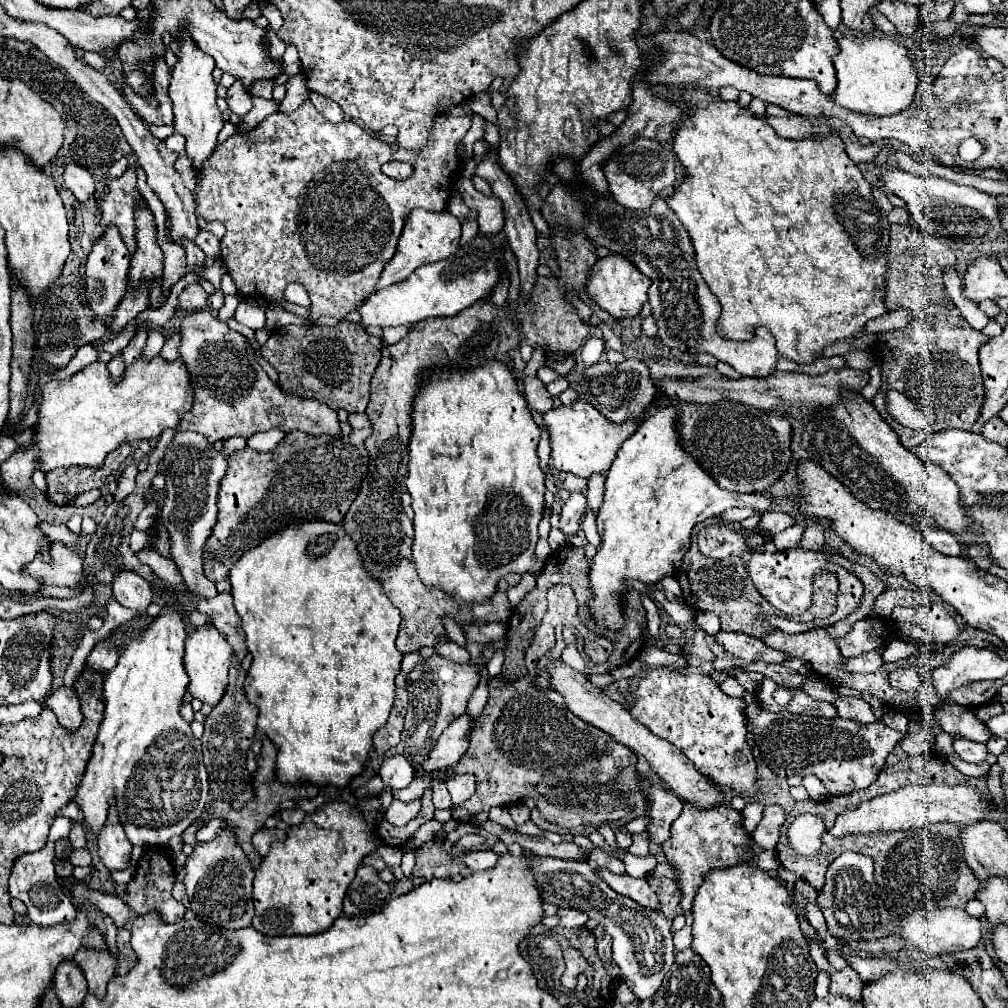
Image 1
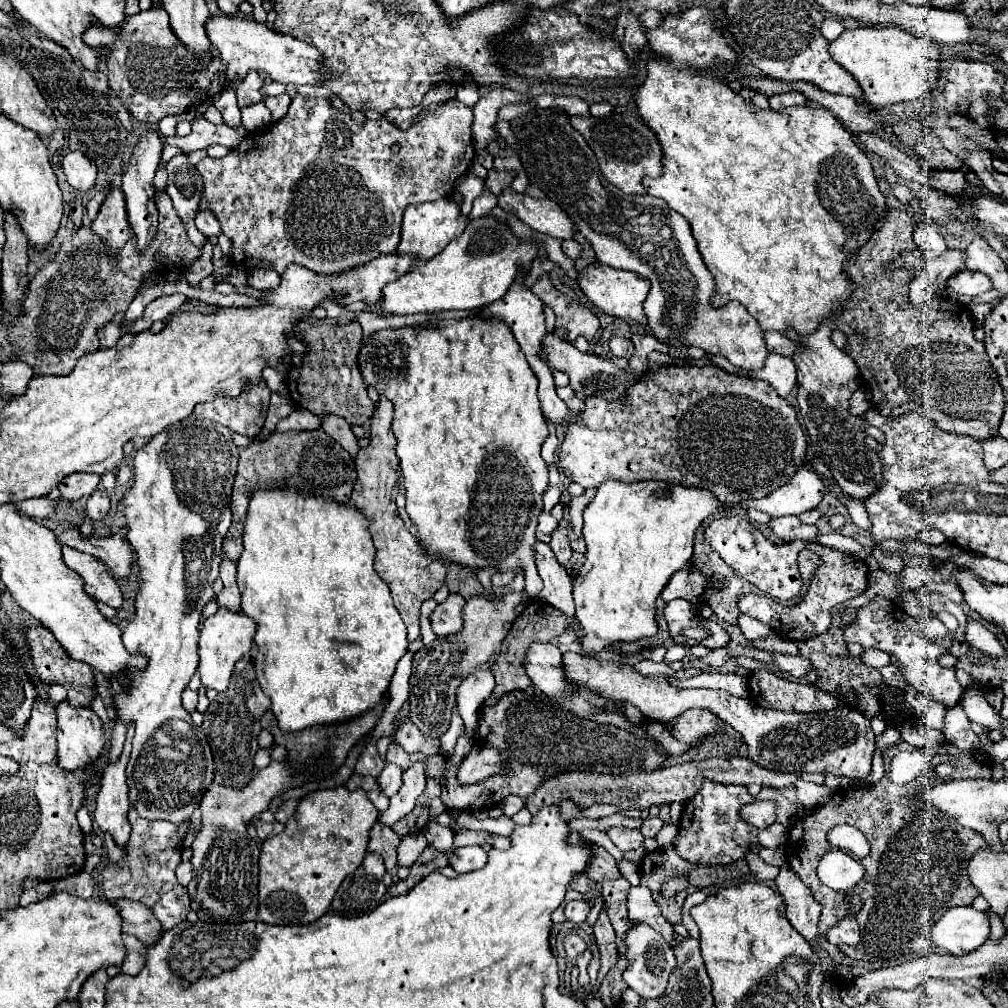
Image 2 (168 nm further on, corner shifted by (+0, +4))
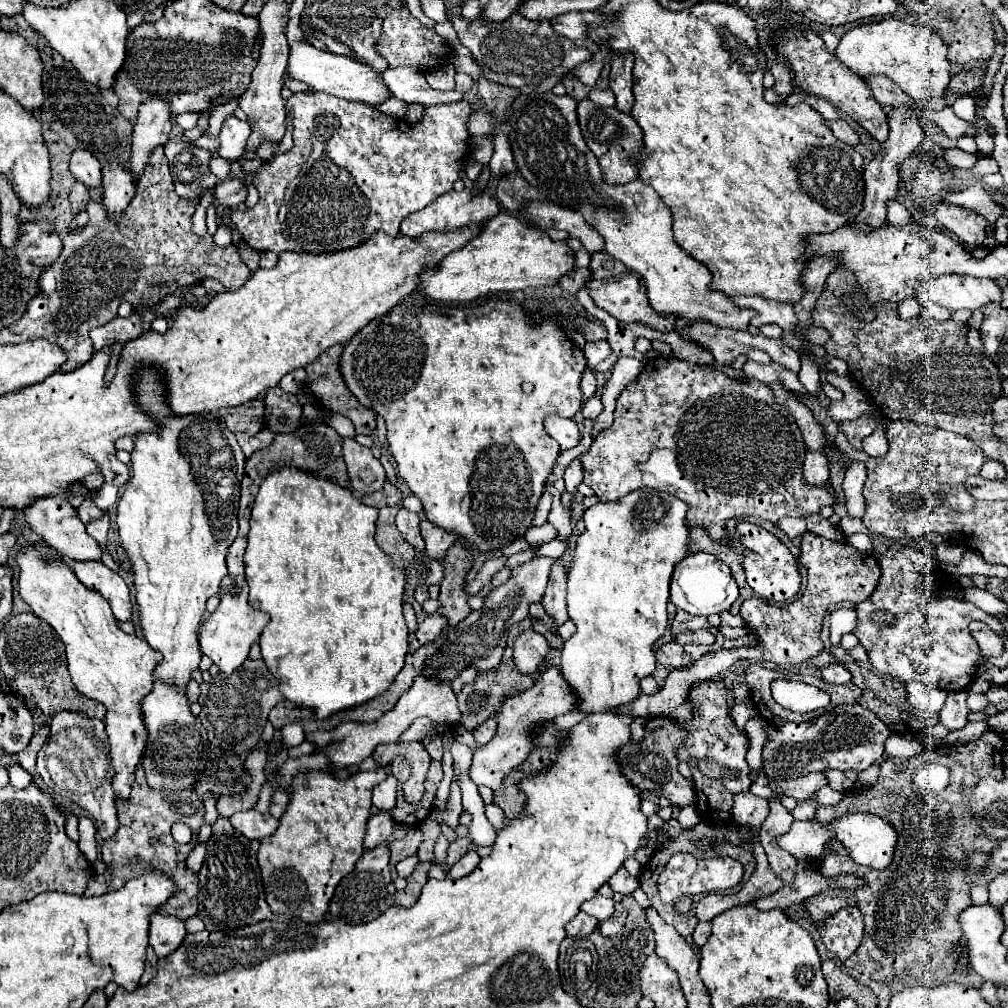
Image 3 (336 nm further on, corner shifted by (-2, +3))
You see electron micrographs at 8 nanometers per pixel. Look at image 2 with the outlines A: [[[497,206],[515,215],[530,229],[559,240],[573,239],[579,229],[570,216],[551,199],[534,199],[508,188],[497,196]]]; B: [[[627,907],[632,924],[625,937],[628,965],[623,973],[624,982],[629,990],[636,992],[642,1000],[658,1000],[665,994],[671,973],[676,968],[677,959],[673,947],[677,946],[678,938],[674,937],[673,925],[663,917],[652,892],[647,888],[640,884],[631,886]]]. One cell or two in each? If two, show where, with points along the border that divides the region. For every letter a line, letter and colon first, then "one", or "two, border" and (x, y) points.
A: one
B: two, border (632, 923), (644, 923), (651, 926), (672, 948)

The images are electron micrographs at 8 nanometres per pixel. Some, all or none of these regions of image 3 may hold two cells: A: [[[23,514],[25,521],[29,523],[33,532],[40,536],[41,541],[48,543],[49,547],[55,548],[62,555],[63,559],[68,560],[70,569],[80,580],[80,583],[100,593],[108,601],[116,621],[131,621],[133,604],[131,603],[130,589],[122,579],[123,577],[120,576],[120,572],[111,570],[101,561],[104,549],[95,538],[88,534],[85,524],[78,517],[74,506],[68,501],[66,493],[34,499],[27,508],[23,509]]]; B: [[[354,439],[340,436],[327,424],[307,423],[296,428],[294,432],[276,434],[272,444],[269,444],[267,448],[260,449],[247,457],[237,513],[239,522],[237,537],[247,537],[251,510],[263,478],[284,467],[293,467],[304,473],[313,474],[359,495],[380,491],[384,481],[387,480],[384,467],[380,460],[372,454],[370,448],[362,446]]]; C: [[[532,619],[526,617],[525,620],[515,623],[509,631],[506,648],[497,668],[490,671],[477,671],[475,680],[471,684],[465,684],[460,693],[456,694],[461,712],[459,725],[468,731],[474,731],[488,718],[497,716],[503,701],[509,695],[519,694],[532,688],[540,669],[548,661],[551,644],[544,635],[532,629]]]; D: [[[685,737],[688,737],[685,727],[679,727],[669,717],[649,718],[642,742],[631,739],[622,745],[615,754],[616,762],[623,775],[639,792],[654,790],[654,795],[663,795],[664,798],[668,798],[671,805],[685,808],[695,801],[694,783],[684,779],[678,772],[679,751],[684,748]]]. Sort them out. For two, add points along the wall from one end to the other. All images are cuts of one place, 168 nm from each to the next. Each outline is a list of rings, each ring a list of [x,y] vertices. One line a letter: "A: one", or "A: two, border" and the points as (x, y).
A: two, border (68, 561), (84, 560), (100, 561)
B: two, border (343, 437), (341, 449), (350, 489)
C: two, border (531, 629), (523, 630), (515, 638), (512, 657), (513, 664), (519, 671), (535, 678)
D: one

